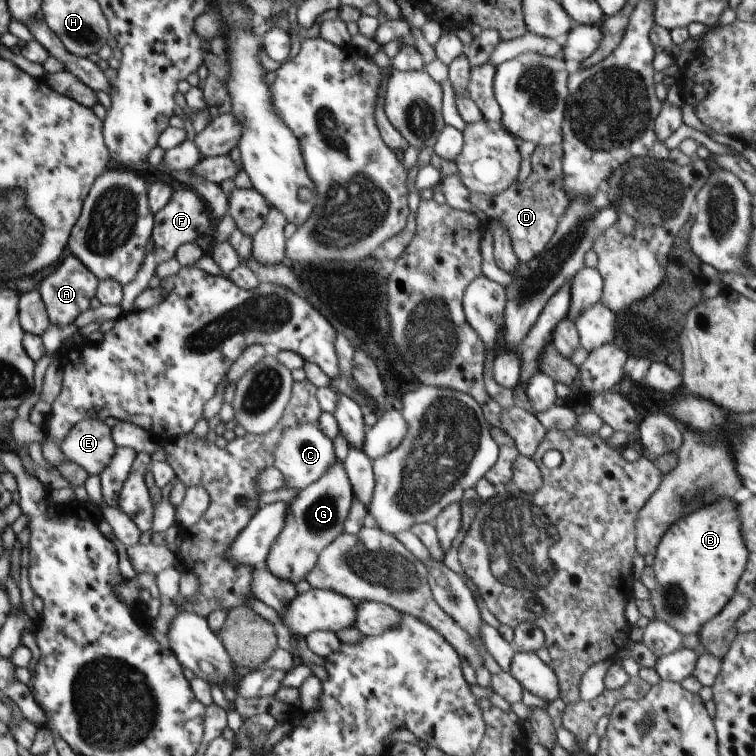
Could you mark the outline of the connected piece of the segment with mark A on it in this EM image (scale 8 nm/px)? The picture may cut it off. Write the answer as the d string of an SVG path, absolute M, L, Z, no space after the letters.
M69 254L62 264L40 284L39 293L47 308L49 319L60 326L68 326L79 314L90 309L90 300L96 297L99 278L96 278L76 256Z

